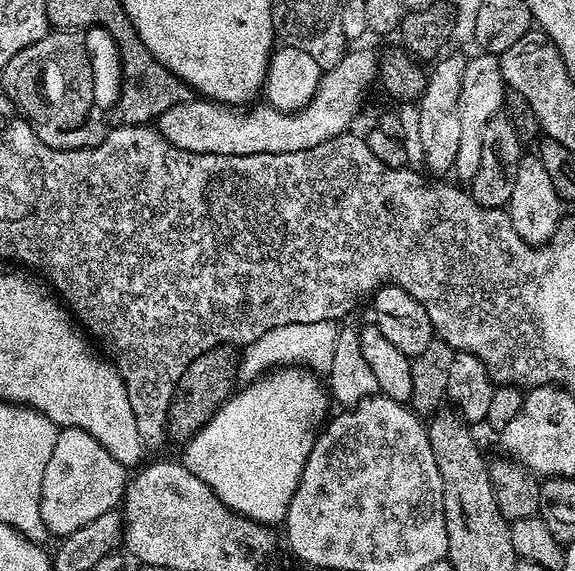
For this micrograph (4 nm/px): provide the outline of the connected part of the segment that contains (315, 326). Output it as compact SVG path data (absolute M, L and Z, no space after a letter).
M333 320L310 321L310 325L278 325L278 329L262 333L258 341L243 348L239 378L251 381L282 367L303 367L313 373L327 373L334 361L334 345L338 345L338 327Z

